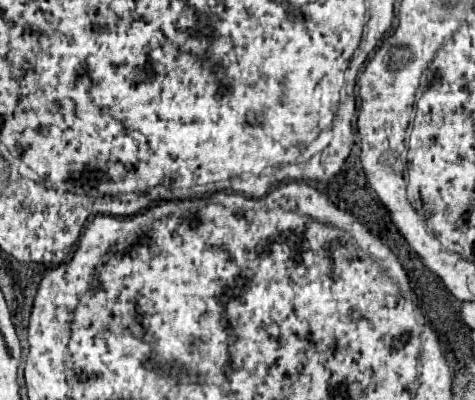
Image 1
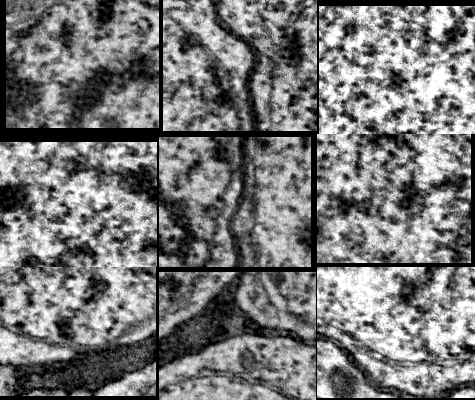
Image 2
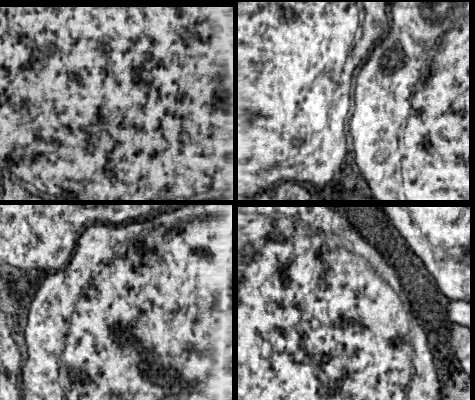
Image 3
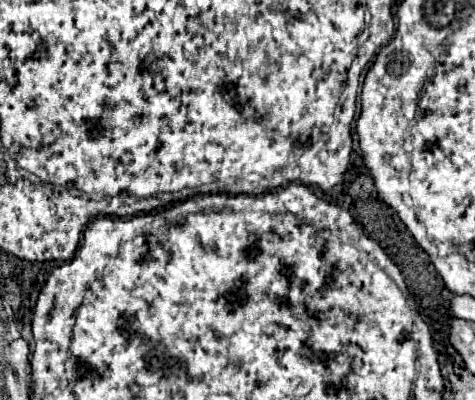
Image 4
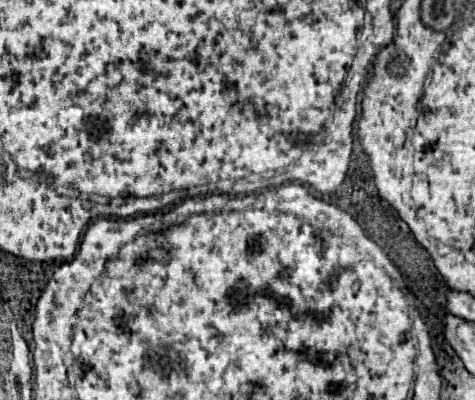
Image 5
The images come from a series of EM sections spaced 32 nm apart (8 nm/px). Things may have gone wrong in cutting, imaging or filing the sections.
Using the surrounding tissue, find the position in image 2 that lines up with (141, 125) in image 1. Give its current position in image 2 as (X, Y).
(333, 126)

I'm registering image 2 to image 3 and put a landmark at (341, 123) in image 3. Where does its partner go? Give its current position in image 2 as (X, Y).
(289, 327)

